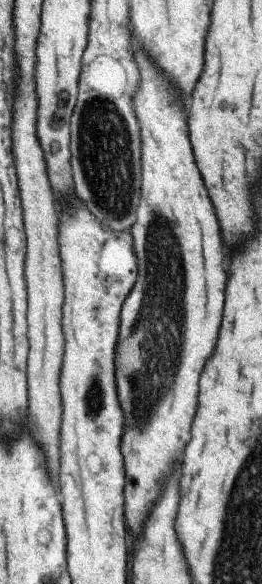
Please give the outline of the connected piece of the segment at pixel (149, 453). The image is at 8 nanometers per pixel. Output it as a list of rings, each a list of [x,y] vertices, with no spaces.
[[[130,29],[130,38],[134,47],[134,60],[137,62],[139,72],[139,87],[133,98],[134,112],[141,127],[141,201],[139,201],[139,209],[137,209],[137,219],[135,225],[131,229],[131,237],[133,241],[133,249],[135,249],[135,257],[137,257],[137,281],[133,283],[133,289],[129,291],[129,295],[125,297],[123,305],[121,305],[121,313],[119,313],[119,337],[117,337],[117,347],[115,347],[115,389],[117,389],[117,401],[123,413],[123,433],[121,433],[121,455],[123,455],[123,467],[125,467],[125,487],[123,487],[123,511],[125,511],[125,523],[131,531],[131,535],[139,537],[141,535],[141,525],[145,521],[145,517],[149,515],[147,511],[153,507],[153,503],[157,501],[157,495],[163,491],[163,485],[167,481],[167,477],[171,475],[171,471],[175,469],[175,463],[179,461],[183,447],[189,441],[189,425],[191,425],[191,417],[195,415],[195,407],[197,407],[197,379],[199,373],[205,365],[205,361],[211,357],[215,341],[217,341],[217,329],[219,329],[219,321],[221,321],[221,311],[223,311],[223,289],[225,289],[225,281],[227,275],[223,271],[223,255],[225,249],[221,245],[221,237],[219,237],[219,225],[215,221],[213,215],[213,205],[207,197],[207,191],[201,183],[201,177],[197,173],[193,155],[191,155],[191,147],[187,141],[187,123],[183,119],[181,107],[177,105],[177,101],[173,101],[173,89],[169,85],[169,81],[164,77],[154,65],[136,40],[132,37]]]

